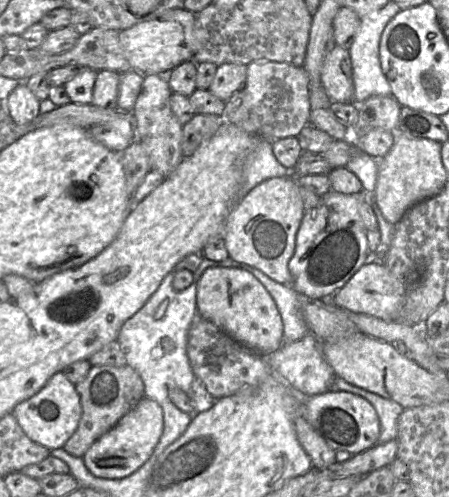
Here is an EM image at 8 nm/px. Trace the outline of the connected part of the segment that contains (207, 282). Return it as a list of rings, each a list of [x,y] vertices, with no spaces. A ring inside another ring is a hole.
[[[212,267],[202,274],[197,286],[197,314],[214,323],[235,341],[259,355],[276,351],[283,341],[283,323],[276,303],[261,282],[250,272],[231,267]]]

